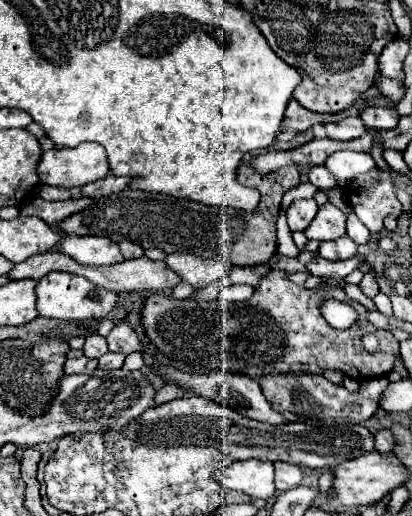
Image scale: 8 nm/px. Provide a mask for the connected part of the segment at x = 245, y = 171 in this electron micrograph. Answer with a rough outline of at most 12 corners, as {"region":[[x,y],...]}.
{"region":[[241,162],[255,210],[123,190],[59,228],[259,266],[299,168]]}

